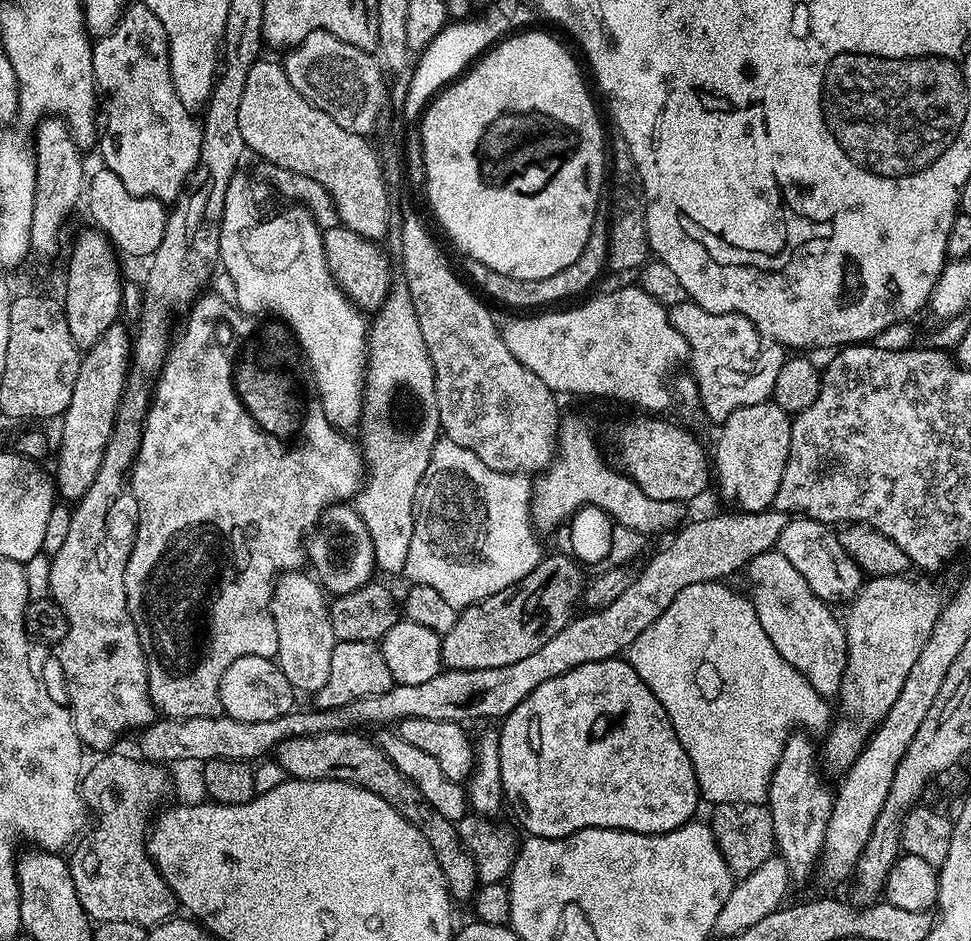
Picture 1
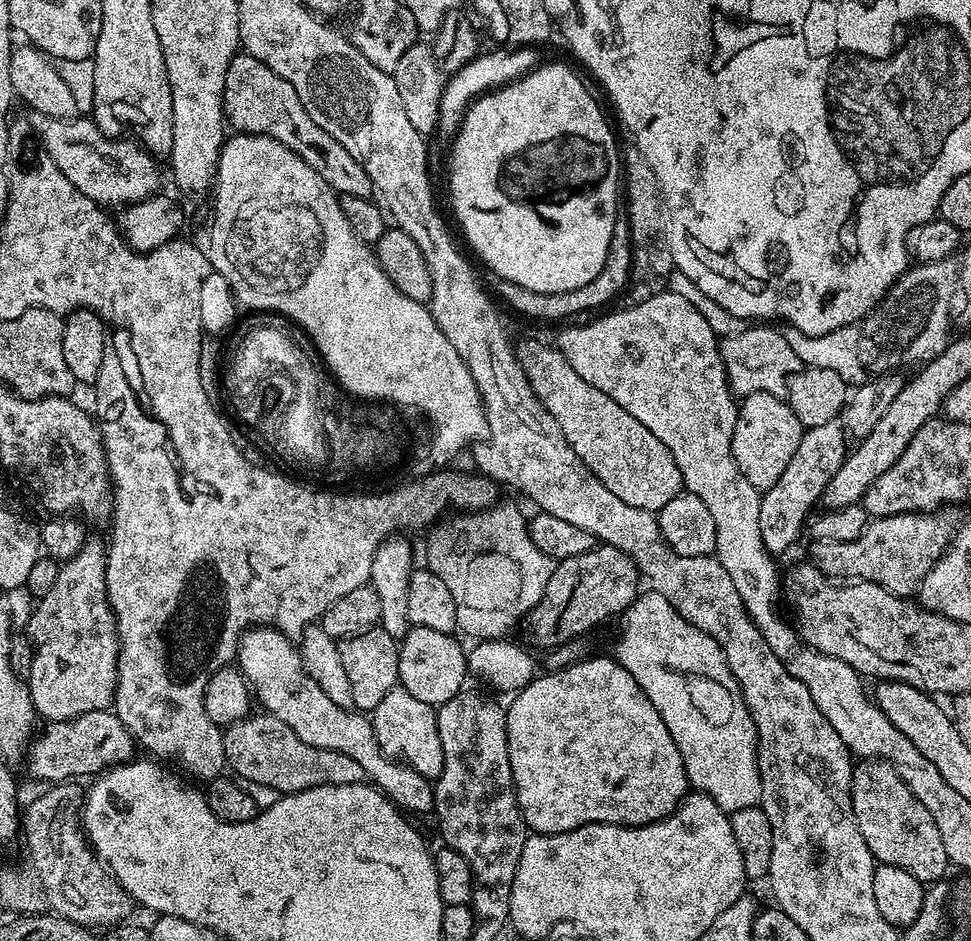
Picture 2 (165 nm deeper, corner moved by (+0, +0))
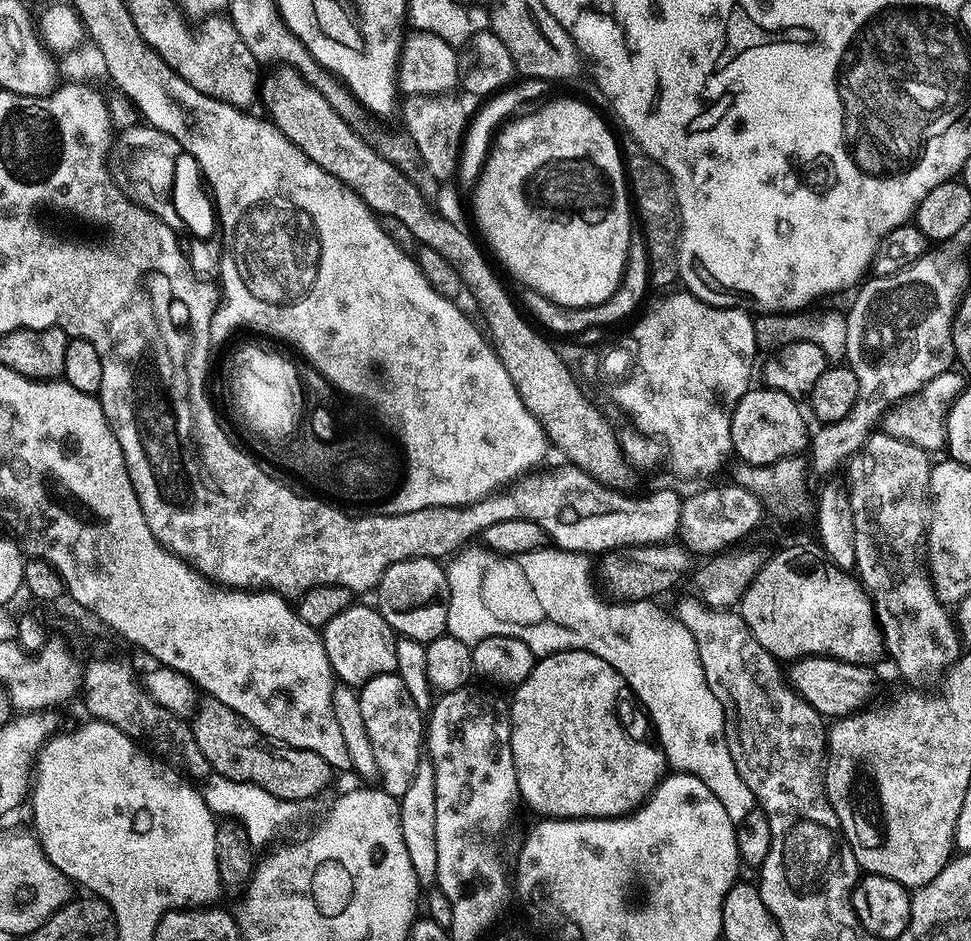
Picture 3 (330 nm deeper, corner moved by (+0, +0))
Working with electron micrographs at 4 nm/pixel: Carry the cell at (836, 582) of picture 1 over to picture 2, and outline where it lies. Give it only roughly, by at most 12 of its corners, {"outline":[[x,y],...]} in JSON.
{"outline":[[948,510],[819,541],[819,572],[911,597],[952,542]]}

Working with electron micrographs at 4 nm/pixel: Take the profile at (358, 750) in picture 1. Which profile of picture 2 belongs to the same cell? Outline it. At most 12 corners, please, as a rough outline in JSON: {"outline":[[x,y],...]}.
{"outline":[[278,718],[227,725],[224,758],[276,794],[365,783],[362,766]]}

